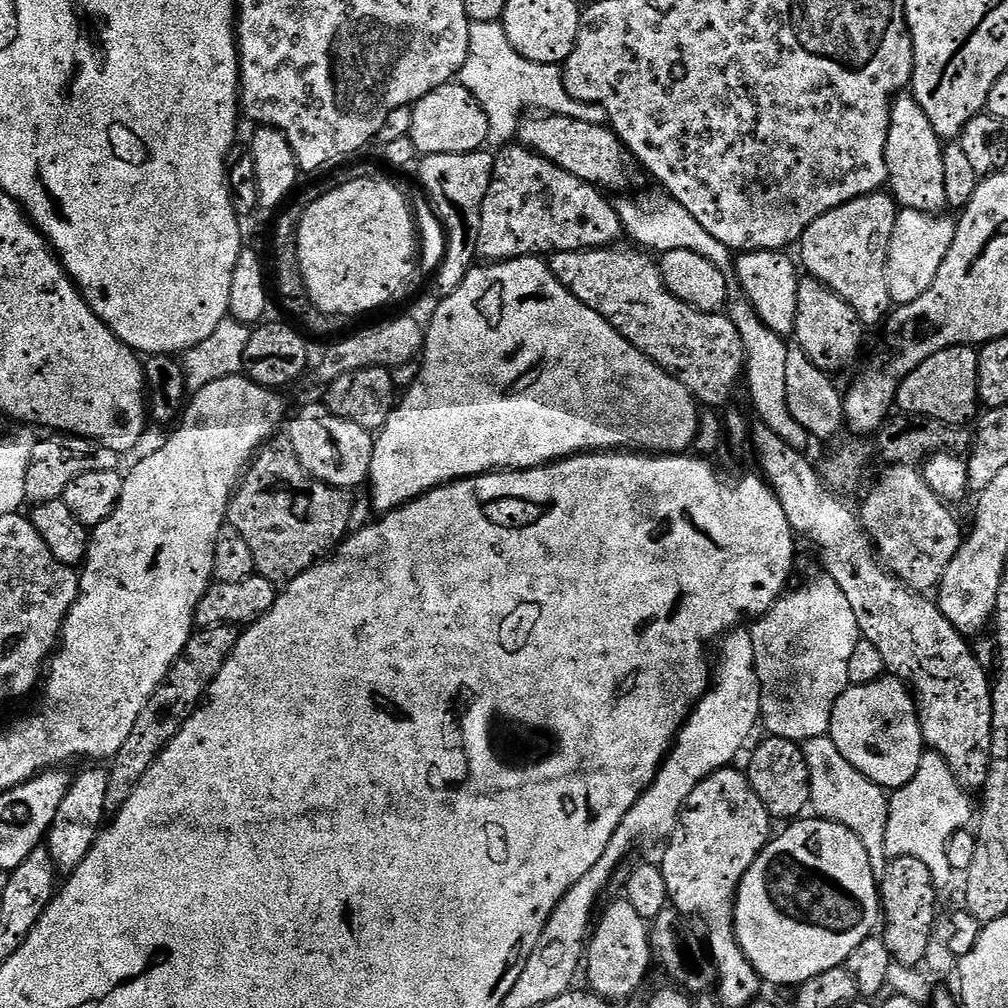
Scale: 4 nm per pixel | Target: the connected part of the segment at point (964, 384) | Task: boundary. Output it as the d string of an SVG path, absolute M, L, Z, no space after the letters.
M972 346L947 348L922 362L913 372L899 381L896 390L895 407L901 413L913 417L928 417L940 420L944 424L967 425L972 415L977 415L978 370L980 358L977 349Z

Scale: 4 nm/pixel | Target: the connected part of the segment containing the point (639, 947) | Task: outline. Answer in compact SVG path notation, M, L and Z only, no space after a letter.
M627 898L616 900L604 912L604 917L599 917L594 931L586 945L586 972L588 968L588 980L591 991L597 996L604 997L609 1002L624 1000L640 984L640 979L648 972L648 963L653 963L652 941L650 939L649 925L634 911L634 906L630 906Z

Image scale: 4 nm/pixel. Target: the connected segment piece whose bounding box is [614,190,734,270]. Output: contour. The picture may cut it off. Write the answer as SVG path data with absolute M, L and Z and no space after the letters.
M663 190L648 192L645 196L640 196L637 200L616 200L614 207L620 216L620 221L624 227L624 236L633 245L647 250L652 254L663 254L669 248L685 248L694 250L702 254L702 258L707 258L709 262L714 262L714 266L728 270L733 267L734 253L732 249L722 246L718 238L706 231L704 227L690 215L690 210L682 206Z

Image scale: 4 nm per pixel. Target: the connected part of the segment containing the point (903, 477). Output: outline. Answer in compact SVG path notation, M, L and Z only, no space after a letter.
M892 464L876 480L858 507L862 526L872 537L879 559L893 576L912 591L928 594L939 585L946 566L958 554L962 528L949 505L930 486L923 475L910 465Z

